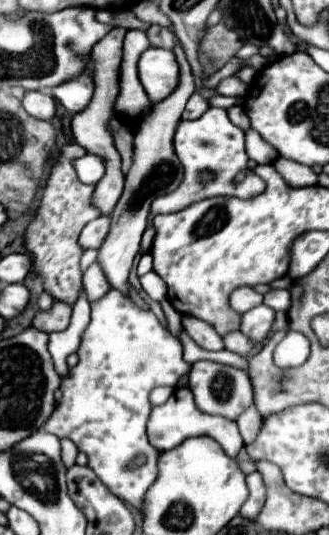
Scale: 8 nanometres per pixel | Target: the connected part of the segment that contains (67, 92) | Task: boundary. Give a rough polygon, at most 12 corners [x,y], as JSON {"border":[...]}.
{"border":[[93,67],[53,87],[51,95],[71,113],[93,95]]}

